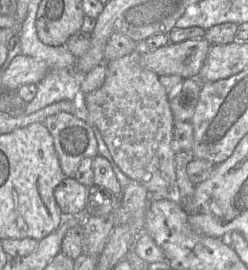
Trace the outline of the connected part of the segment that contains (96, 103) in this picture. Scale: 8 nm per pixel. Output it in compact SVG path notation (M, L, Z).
M137 44L136 49L129 55L107 62L106 78L103 85L97 90L94 90L88 94L85 94L84 96L81 96L80 102L84 106L84 108L88 111L90 120L92 121L93 125L97 127L98 130L100 131L100 134L104 140L104 143L108 148L108 151L113 161L119 167L122 173L124 173L130 179L137 181L138 183L143 185L146 188L146 190L149 192L151 200L164 198L164 199L173 200L175 202L179 202L178 188L176 184L175 150L172 147L174 119L170 109L167 92L165 91L163 85L161 84L159 76L156 73L148 69L145 69L139 63L139 58L142 51L143 48L141 47L141 45Z

